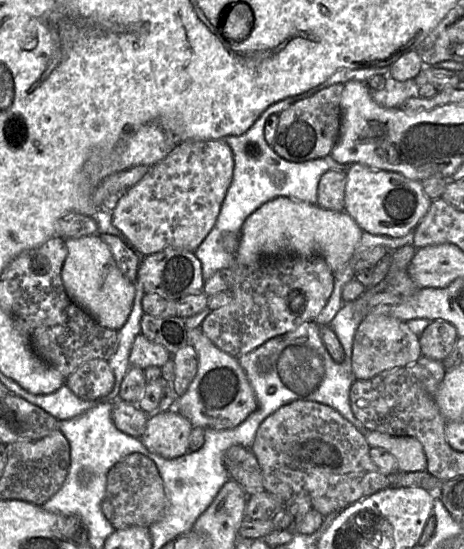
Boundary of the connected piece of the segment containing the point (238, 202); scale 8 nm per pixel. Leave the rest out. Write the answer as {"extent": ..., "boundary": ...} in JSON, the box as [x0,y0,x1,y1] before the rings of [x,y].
{"extent":[194,86,349,282],"boundary":[[[315,86],[301,94],[272,104],[244,134],[221,139],[232,150],[234,170],[232,182],[222,202],[217,220],[209,234],[194,251],[195,256],[201,262],[204,282],[217,270],[231,269],[235,264],[235,255],[226,251],[222,245],[222,237],[225,233],[240,235],[245,220],[261,205],[277,197],[288,197],[309,204],[317,204],[317,189],[321,176],[327,171],[345,173],[348,170],[349,164],[338,163],[330,155],[305,162],[287,161],[276,154],[265,140],[265,122],[270,115],[279,114],[289,105],[314,93],[316,93]]]}

